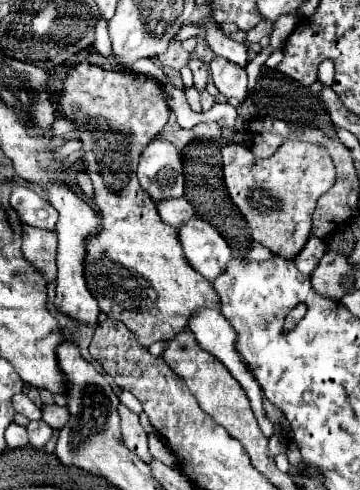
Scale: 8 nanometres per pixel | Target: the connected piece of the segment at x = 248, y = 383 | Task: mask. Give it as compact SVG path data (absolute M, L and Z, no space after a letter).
M200 309L198 313L194 313L194 317L190 317L188 329L194 333L198 345L200 345L202 349L206 349L208 353L212 353L216 359L220 359L220 361L228 367L228 371L232 373L232 377L242 385L242 389L246 391L246 395L248 395L248 399L250 399L250 407L252 407L252 411L254 411L254 415L256 415L256 419L258 419L258 425L260 425L262 433L270 439L270 437L274 435L274 425L272 425L272 421L266 417L266 411L264 411L264 407L262 407L262 391L260 391L260 385L258 385L258 383L254 381L254 377L248 373L246 365L242 365L242 359L240 359L240 355L238 355L236 349L234 349L236 333L234 333L232 325L224 319L224 315L222 315L220 311L216 311L216 309Z

